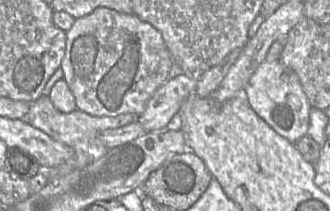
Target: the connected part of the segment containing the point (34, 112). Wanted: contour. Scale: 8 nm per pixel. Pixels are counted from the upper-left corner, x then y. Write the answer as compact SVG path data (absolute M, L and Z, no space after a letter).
M42 95L38 100L31 103L25 120L33 127L48 134L54 140L74 150L74 155L71 159L57 167L47 169L49 181L52 177L61 177L101 158L108 151L108 148L100 140L100 133L107 129L120 128L133 123L137 121L137 117L130 113L120 114L114 117L98 117L89 115L78 109L70 113L62 113L53 105L48 96Z

